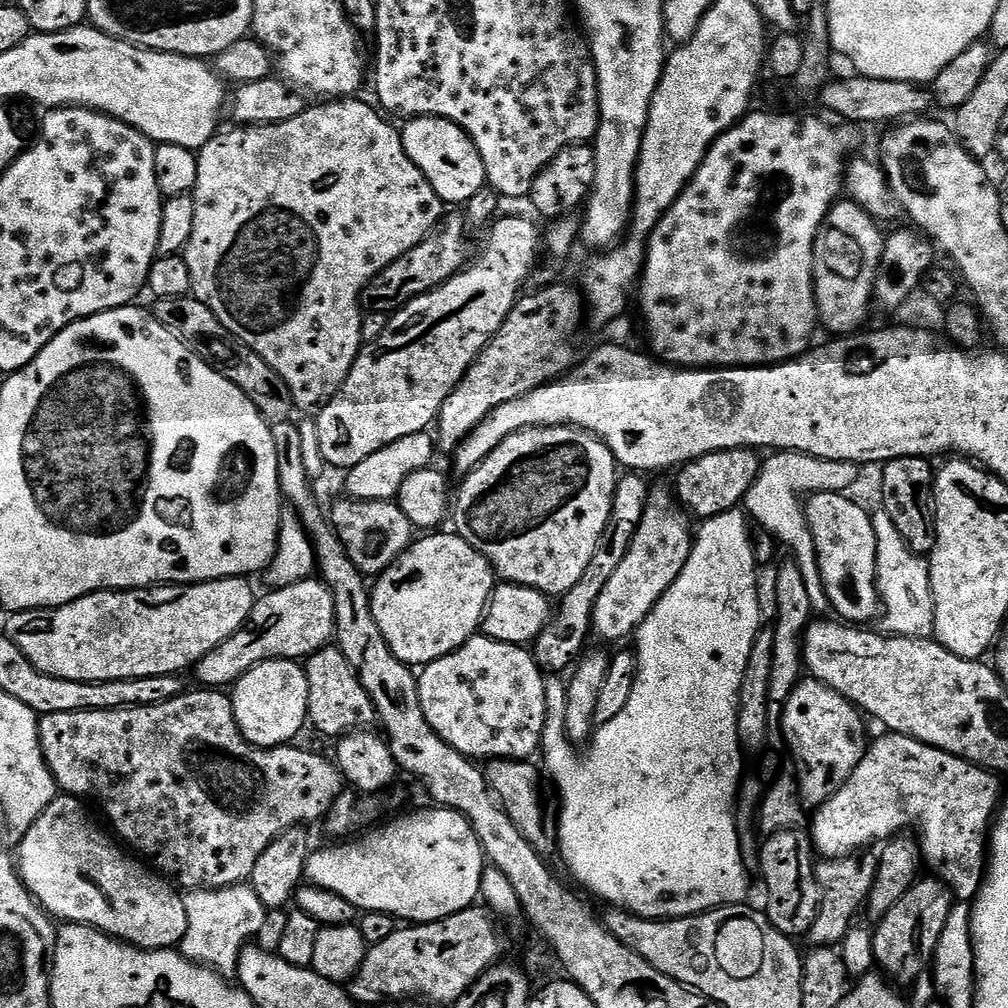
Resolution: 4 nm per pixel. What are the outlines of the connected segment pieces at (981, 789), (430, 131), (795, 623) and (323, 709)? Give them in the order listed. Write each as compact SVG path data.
M883 735L877 740L875 737L869 743L862 762L858 762L858 766L846 778L846 782L835 789L825 799L829 800L813 814L811 847L815 851L817 848L821 852L819 855L824 858L850 856L867 849L864 847L875 840L887 842L905 830L915 830L927 867L929 864L932 868L940 868L939 879L957 901L973 901L984 882L986 837L1002 800L999 790L996 789L997 777L987 768L979 768L969 760L918 742L909 736Z
M415 116L400 128L402 146L406 154L422 170L422 174L434 186L438 198L445 205L463 206L478 190L486 187L482 158L474 142L454 122L437 116Z
M788 558L776 576L776 624L774 623L774 650L772 651L772 681L768 695L773 701L783 702L802 679L802 641L804 631L813 623L813 589L806 586L802 570L798 570L795 560Z
M320 648L303 661L302 667L308 683L308 724L311 727L316 727L324 736L339 738L357 730L371 729L377 723L370 694L366 694L358 674L339 648Z

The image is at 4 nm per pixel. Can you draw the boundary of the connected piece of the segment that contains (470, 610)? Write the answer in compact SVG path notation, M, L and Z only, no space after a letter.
M444 531L421 535L424 536L421 540L419 537L385 572L375 577L370 588L374 622L378 622L378 630L382 630L382 638L386 638L390 650L409 666L434 662L477 635L482 628L484 611L488 609L488 600L498 583L490 562L481 552L474 550L474 546L461 536Z

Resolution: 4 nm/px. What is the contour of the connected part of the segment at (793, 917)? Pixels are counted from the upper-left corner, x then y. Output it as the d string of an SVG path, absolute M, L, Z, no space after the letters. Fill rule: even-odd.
M783 828L781 832L773 832L763 837L758 848L758 865L764 875L763 911L772 925L789 938L803 937L810 928L813 913L803 912L804 908L804 875L809 875L808 852L810 844L799 836L799 831Z

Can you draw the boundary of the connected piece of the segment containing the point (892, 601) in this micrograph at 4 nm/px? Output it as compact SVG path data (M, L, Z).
M897 539L896 548L882 546L876 555L876 582L880 589L884 624L897 636L928 638L933 635L934 602L928 573L928 560L911 552L905 540Z

